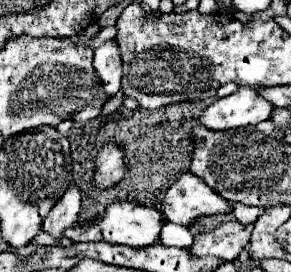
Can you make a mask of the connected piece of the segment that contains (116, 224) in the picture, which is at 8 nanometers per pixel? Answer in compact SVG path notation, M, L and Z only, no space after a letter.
M120 201L106 209L104 217L98 217L90 225L102 229L102 237L108 243L128 247L150 247L160 243L160 231L166 223L158 209L142 207L138 203Z

